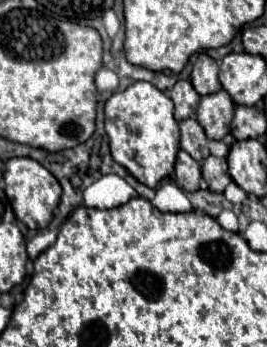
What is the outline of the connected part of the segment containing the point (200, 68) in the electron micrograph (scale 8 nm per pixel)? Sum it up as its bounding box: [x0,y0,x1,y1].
[191,53,221,95]

